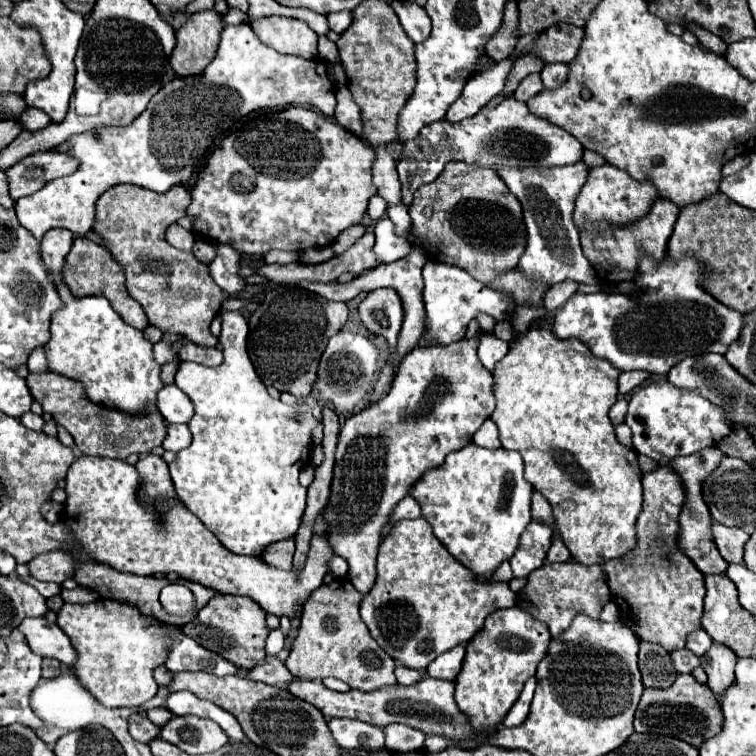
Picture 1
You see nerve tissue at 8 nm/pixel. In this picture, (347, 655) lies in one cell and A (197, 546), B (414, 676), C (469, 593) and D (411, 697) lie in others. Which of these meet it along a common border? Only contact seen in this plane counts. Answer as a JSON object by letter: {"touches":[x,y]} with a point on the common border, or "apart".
{"A":{"touches":[308,597]},"B":{"touches":[395,674]},"C":{"touches":[370,633]},"D":{"touches":[373,690]}}

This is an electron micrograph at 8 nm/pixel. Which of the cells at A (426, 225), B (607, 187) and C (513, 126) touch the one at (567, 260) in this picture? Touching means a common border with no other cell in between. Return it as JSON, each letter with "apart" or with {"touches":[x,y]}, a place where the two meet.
{"A":{"touches":[521,209]},"B":{"touches":[574,201]},"C":{"touches":[537,167]}}

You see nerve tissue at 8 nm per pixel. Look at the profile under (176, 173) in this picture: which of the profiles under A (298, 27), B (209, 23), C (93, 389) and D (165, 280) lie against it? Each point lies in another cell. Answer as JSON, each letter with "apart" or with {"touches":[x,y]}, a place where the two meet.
{"A":{"touches":[274,49]},"B":{"touches":[208,63]},"C":{"touches":[59,228]},"D":{"touches":[131,185]}}

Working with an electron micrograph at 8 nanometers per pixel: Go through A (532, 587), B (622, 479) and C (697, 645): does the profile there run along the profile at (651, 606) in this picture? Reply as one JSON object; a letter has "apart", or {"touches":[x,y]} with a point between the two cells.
{"A":{"touches":[607,582]},"B":{"touches":[636,525]},"C":{"touches":[688,634]}}

